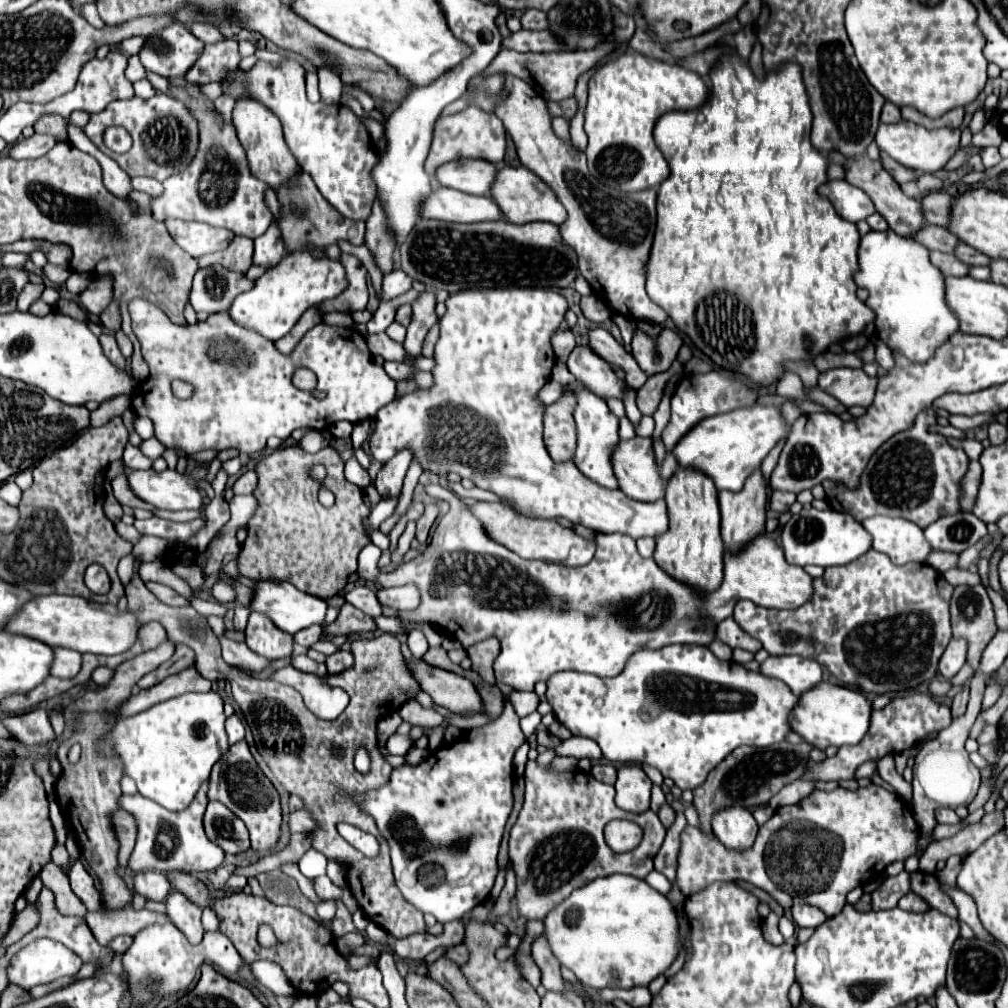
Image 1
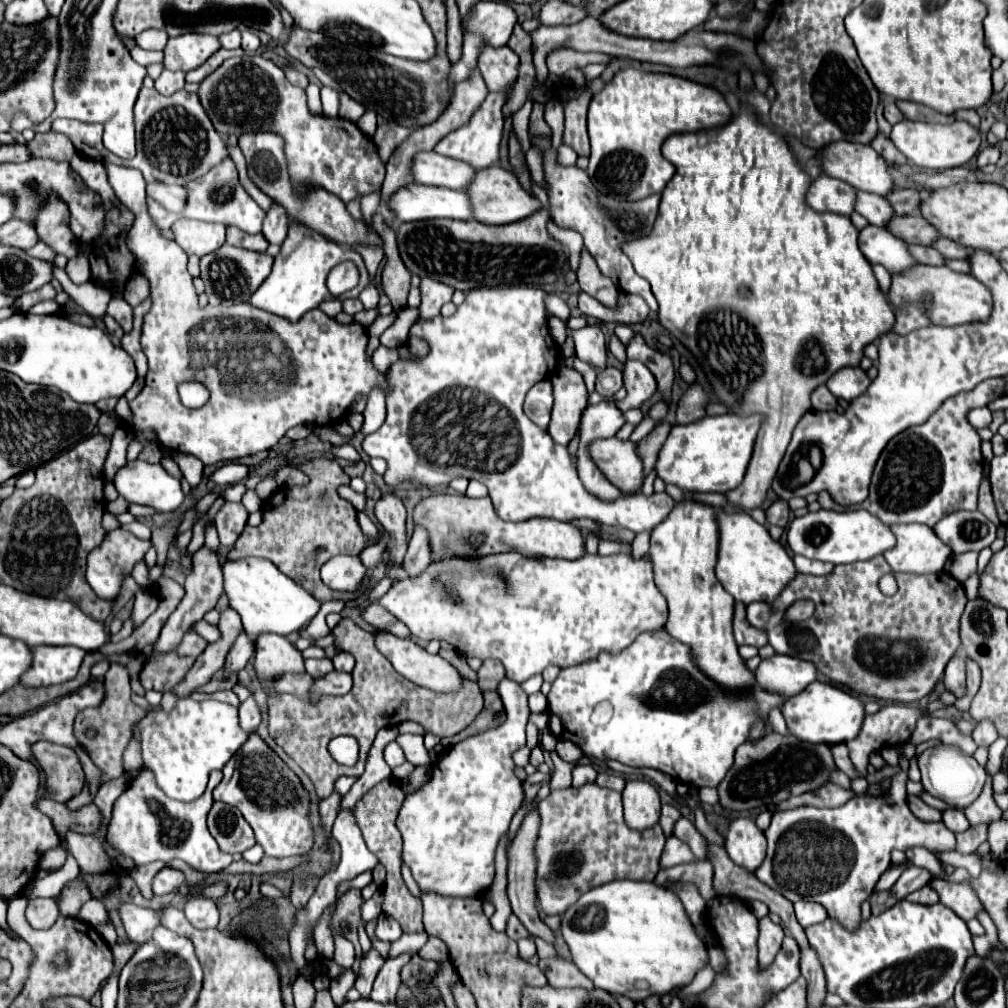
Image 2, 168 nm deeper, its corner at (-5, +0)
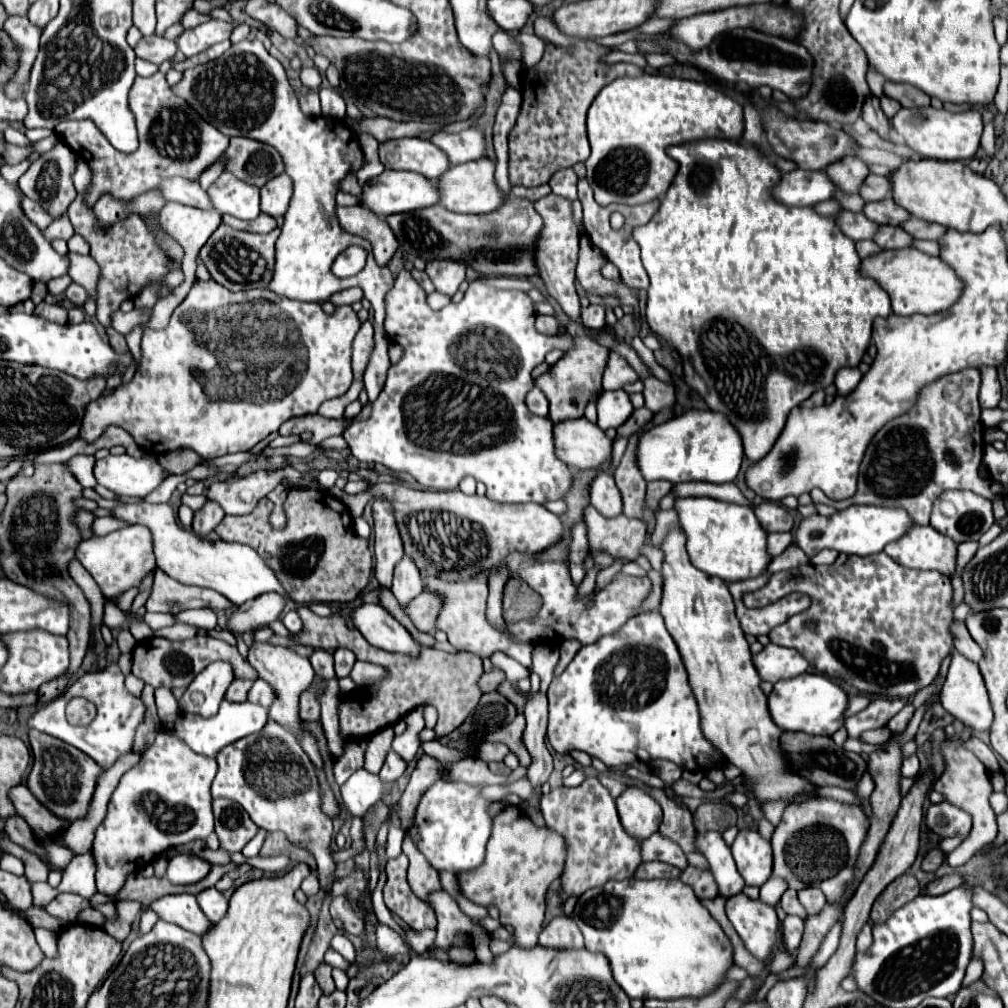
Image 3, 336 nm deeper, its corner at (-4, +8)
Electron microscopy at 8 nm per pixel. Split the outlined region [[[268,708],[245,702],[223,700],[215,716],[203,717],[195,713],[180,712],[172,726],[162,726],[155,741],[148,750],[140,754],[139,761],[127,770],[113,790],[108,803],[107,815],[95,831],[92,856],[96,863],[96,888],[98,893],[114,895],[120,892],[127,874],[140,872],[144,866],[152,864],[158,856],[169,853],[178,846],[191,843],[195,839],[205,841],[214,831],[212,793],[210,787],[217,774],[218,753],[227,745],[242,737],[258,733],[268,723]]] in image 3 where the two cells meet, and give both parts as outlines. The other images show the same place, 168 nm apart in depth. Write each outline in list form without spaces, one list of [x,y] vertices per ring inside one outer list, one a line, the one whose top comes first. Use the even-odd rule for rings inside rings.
[[[223,700],[215,716],[203,717],[195,713],[180,712],[174,719],[172,726],[162,726],[162,732],[180,738],[187,744],[187,748],[198,755],[217,758],[218,753],[227,745],[235,743],[242,737],[258,733],[268,723],[268,708],[261,705],[245,702]]]
[[[159,732],[148,750],[140,754],[139,761],[127,770],[113,790],[108,803],[107,815],[95,831],[92,856],[96,863],[96,888],[98,893],[114,895],[120,892],[127,874],[140,872],[144,866],[152,864],[158,856],[169,853],[178,846],[191,843],[195,839],[205,841],[214,831],[212,793],[210,787],[217,774],[216,758],[205,757],[187,748],[180,738]]]

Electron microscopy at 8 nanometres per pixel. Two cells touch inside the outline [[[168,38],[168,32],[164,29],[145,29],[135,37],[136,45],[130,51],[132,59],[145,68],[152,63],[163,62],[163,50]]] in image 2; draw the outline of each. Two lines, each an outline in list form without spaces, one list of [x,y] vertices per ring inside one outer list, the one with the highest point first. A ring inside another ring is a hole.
[[[145,29],[139,36],[135,37],[135,42],[139,47],[148,51],[163,51],[168,42],[168,32],[164,29]]]
[[[137,44],[132,47],[130,51],[132,59],[144,66],[145,68],[152,63],[161,63],[163,62],[163,51],[148,51],[142,49]]]

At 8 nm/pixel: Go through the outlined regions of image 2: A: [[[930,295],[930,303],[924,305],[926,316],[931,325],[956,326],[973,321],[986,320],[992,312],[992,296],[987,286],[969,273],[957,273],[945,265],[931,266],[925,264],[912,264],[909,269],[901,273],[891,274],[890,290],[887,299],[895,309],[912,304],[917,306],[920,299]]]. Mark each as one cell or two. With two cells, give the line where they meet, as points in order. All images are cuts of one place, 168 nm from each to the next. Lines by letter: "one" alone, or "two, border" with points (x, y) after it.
A: one

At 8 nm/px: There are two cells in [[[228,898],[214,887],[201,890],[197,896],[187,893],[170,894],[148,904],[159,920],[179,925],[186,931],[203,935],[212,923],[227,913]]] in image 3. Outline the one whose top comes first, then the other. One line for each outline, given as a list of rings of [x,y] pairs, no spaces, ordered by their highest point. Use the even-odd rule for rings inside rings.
[[[214,887],[201,890],[196,896],[200,910],[210,923],[219,921],[227,913],[228,898]]]
[[[187,893],[160,897],[148,904],[148,910],[155,912],[159,920],[179,925],[199,936],[212,925],[200,910],[196,896]]]

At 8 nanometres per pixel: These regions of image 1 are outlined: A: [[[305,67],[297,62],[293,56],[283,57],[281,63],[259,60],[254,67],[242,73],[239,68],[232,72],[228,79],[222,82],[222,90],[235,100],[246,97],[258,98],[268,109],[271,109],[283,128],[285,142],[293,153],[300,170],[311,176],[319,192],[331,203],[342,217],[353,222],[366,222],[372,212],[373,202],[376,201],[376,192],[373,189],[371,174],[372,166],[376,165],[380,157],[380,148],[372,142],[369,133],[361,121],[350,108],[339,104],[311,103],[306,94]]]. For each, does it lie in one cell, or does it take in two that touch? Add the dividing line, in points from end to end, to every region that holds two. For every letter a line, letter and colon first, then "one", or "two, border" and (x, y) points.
A: one

